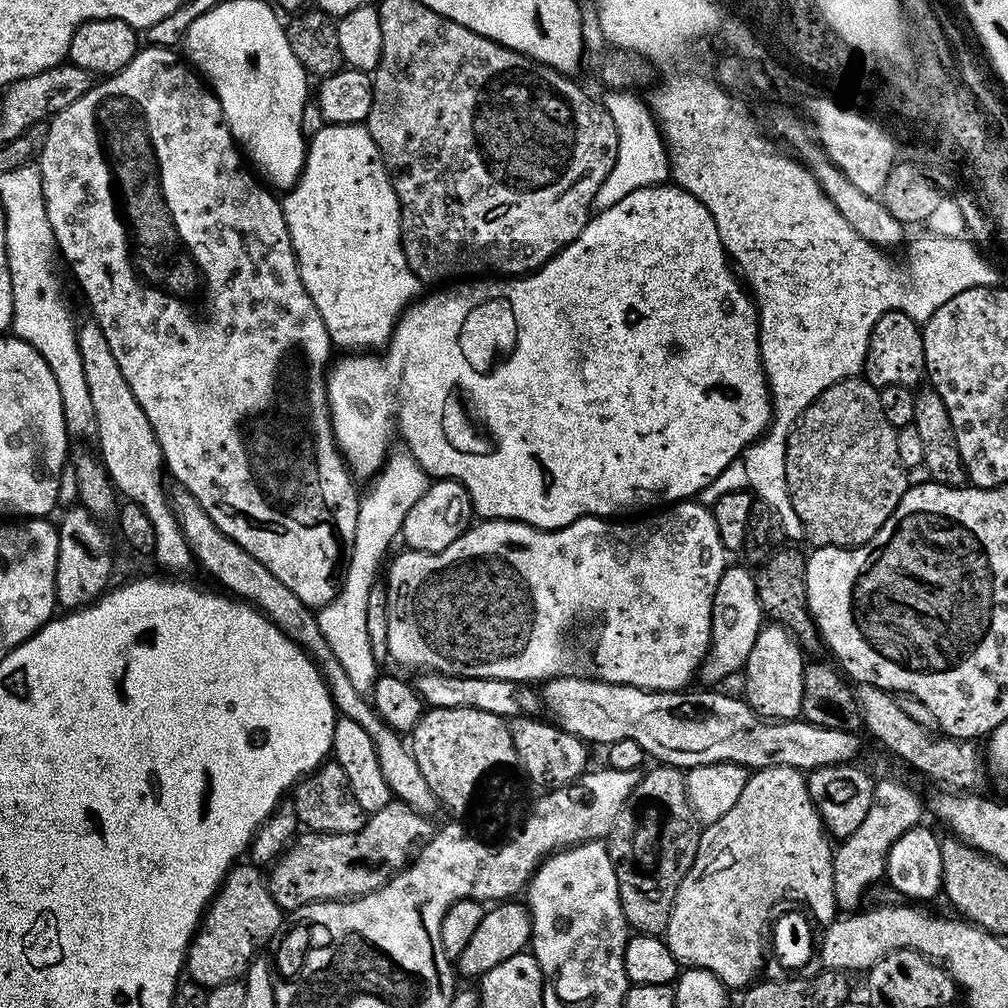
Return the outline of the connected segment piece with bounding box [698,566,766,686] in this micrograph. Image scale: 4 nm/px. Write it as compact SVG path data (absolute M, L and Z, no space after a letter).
M725 567L722 578L714 590L712 644L708 647L704 663L700 665L699 679L702 678L708 683L705 685L712 686L715 685L712 684L715 680L724 680L731 672L739 673L765 620L764 612L760 608L755 575L744 568Z

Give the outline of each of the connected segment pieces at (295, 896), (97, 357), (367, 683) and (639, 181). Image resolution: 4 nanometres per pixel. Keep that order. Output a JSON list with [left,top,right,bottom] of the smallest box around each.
[[266,798,434,913],[76,322,194,574],[315,451,429,694],[594,89,669,209]]

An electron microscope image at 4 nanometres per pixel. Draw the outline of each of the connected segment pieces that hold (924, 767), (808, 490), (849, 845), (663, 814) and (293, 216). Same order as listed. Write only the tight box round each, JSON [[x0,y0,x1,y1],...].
[[856,684,986,790],[786,375,910,548],[832,780,926,910],[606,767,702,937],[282,124,422,350]]

